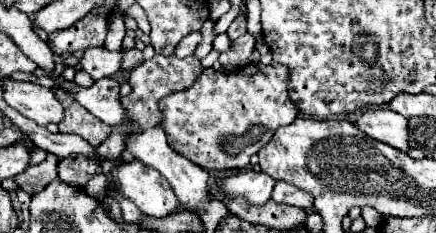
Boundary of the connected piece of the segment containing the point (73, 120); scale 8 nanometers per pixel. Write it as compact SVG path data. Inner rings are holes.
M54 87L54 93L56 99L64 105L64 119L58 123L60 133L76 133L84 137L92 147L98 147L110 135L110 127L80 107L70 91Z

